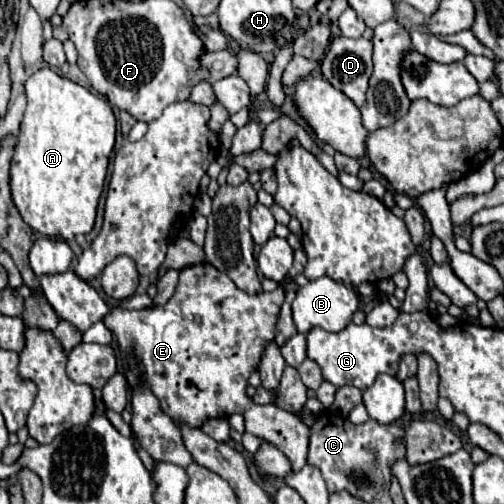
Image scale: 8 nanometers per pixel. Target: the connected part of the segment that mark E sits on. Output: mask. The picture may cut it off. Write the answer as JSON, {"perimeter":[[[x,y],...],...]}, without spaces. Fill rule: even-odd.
{"perimeter":[[[201,263],[179,273],[177,289],[165,305],[145,311],[113,307],[103,323],[117,339],[129,387],[145,383],[175,423],[201,427],[209,419],[241,413],[249,433],[277,445],[291,461],[291,471],[301,471],[307,463],[309,427],[275,405],[255,405],[245,393],[249,375],[259,367],[267,343],[275,339],[283,299],[281,287],[277,303],[269,303],[269,297],[249,297],[225,273]]]}

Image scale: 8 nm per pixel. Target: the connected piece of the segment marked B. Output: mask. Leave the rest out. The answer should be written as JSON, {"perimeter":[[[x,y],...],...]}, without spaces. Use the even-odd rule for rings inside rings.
{"perimeter":[[[319,277],[315,281],[309,281],[305,287],[301,287],[297,291],[297,297],[291,305],[293,311],[293,323],[297,327],[299,333],[309,333],[313,327],[321,327],[325,331],[341,331],[351,323],[353,313],[357,311],[357,293],[353,289],[349,289],[347,285],[333,281],[329,277]]]}

